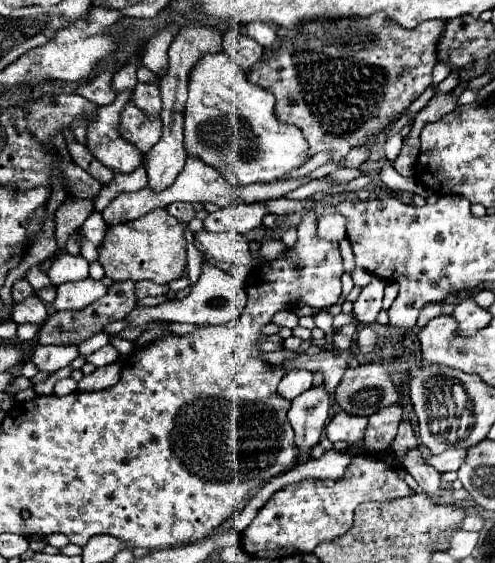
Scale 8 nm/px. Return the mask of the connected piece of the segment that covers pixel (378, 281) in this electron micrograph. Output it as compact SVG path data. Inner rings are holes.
M372 278L372 282L368 286L362 288L360 296L354 300L354 316L358 322L362 324L372 324L378 316L378 312L382 310L382 296L384 296L384 288L386 288L386 280L382 278Z

